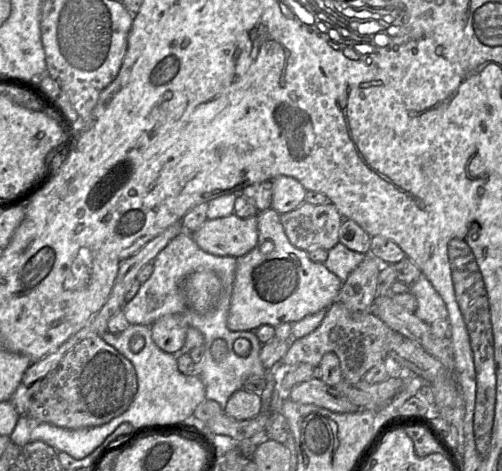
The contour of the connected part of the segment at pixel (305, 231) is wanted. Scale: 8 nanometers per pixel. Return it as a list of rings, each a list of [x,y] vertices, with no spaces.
[[[304,202],[298,208],[280,214],[280,220],[289,241],[297,248],[308,250],[320,247],[328,251],[339,243],[339,229],[343,217],[331,202],[322,205]]]

